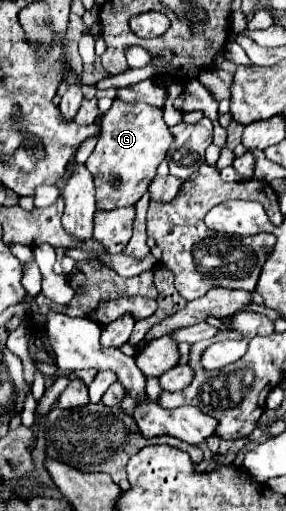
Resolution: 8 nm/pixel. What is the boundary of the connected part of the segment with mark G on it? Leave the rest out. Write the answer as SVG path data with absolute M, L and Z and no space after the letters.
M113 100L109 112L101 116L101 138L87 158L85 166L93 174L97 190L97 208L113 210L119 206L133 206L155 178L157 166L167 156L173 134L163 120L163 108L149 104L127 104Z

